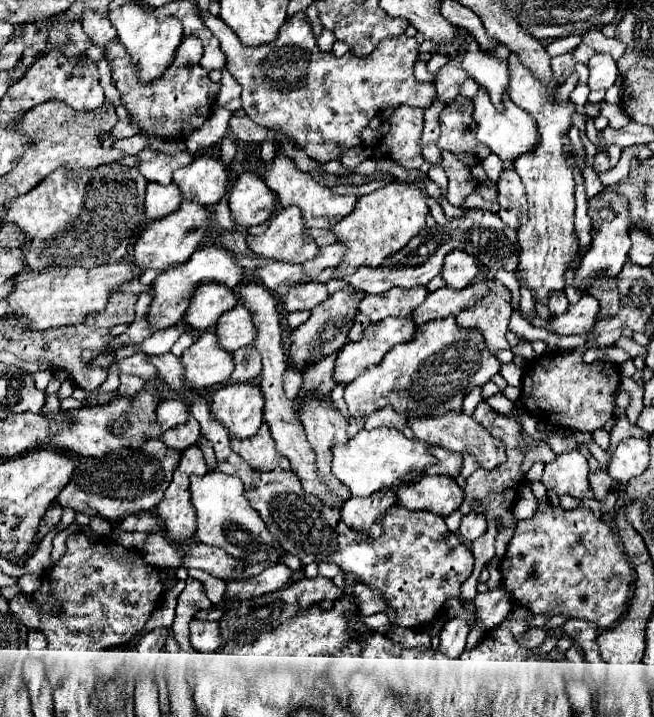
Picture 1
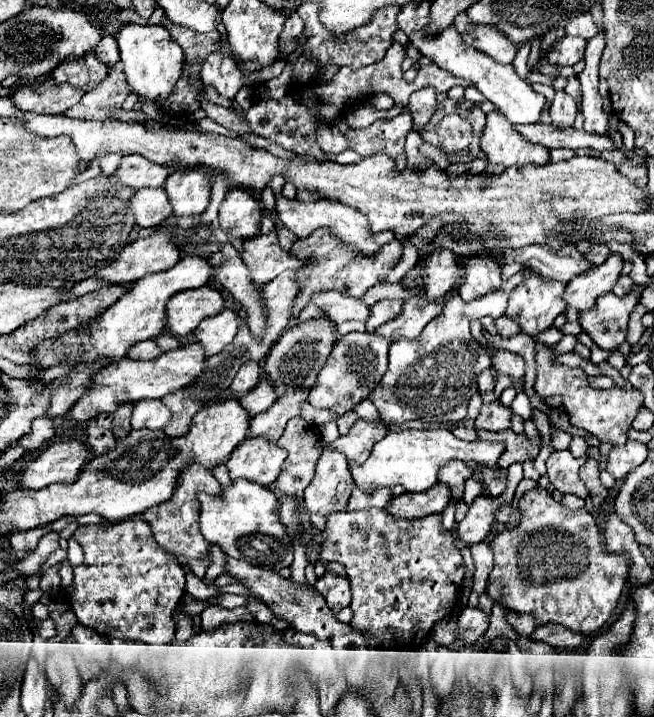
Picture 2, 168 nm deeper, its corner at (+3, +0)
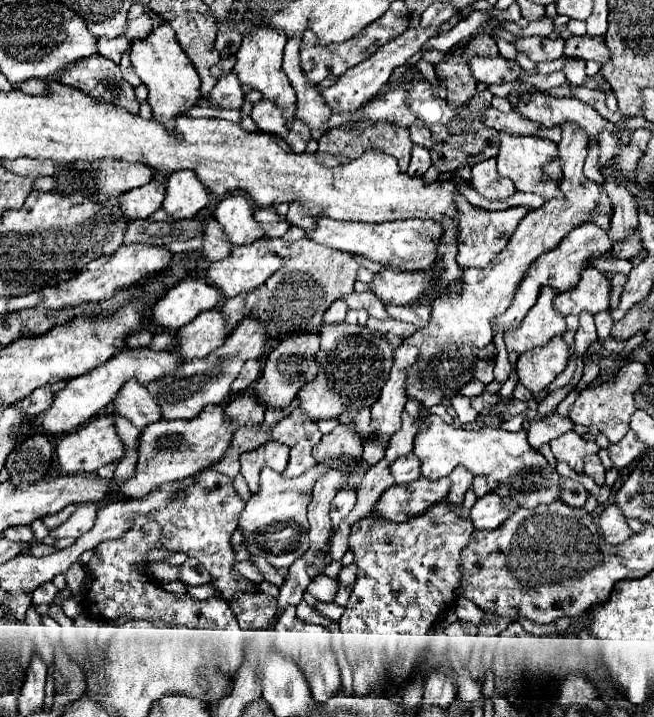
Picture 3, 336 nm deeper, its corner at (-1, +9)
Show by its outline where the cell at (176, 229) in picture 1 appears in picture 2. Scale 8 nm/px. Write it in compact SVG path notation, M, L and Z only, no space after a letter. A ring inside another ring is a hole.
M160 230L128 244L112 264L98 270L96 278L108 284L132 284L146 274L170 270L180 260L170 232Z

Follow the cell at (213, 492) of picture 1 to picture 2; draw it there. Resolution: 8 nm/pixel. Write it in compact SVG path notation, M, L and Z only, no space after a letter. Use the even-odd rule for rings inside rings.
M236 480L220 496L200 492L198 500L202 502L202 536L212 544L218 544L228 556L276 572L292 564L292 538L286 534L286 526L278 518L280 502L268 486L250 480Z

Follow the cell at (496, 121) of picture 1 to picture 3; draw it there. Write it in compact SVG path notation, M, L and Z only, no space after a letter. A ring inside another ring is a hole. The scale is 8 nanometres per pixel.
M500 133L500 145L498 145L498 173L512 179L518 191L528 191L528 193L538 193L544 201L552 197L560 197L558 193L558 181L562 179L560 171L560 161L558 161L558 145L548 139L540 137L522 137L522 135L510 135L510 133ZM546 173L554 177L554 181L546 181Z

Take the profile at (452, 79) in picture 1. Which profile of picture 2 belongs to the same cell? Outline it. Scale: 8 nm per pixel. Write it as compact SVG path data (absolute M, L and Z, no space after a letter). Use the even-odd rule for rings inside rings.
M422 88L410 96L406 110L412 116L412 124L414 124L412 130L420 130L422 126L428 124L428 120L432 118L432 114L436 110L436 104L438 104L436 92L432 88Z

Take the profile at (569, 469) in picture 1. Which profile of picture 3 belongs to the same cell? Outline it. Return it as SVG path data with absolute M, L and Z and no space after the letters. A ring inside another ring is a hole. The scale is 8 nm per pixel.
M574 431L564 433L562 437L556 437L554 441L550 441L550 449L556 461L566 463L572 471L576 471L576 475L584 473L584 457L600 451L600 447L594 441L584 439Z

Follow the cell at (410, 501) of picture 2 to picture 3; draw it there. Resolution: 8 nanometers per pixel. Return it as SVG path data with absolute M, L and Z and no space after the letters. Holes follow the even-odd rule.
M424 477L406 483L406 485L392 485L388 487L380 501L374 505L374 513L380 513L380 517L388 517L390 521L402 523L434 503L440 503L446 499L450 491L450 479L438 479L438 481L426 481Z

